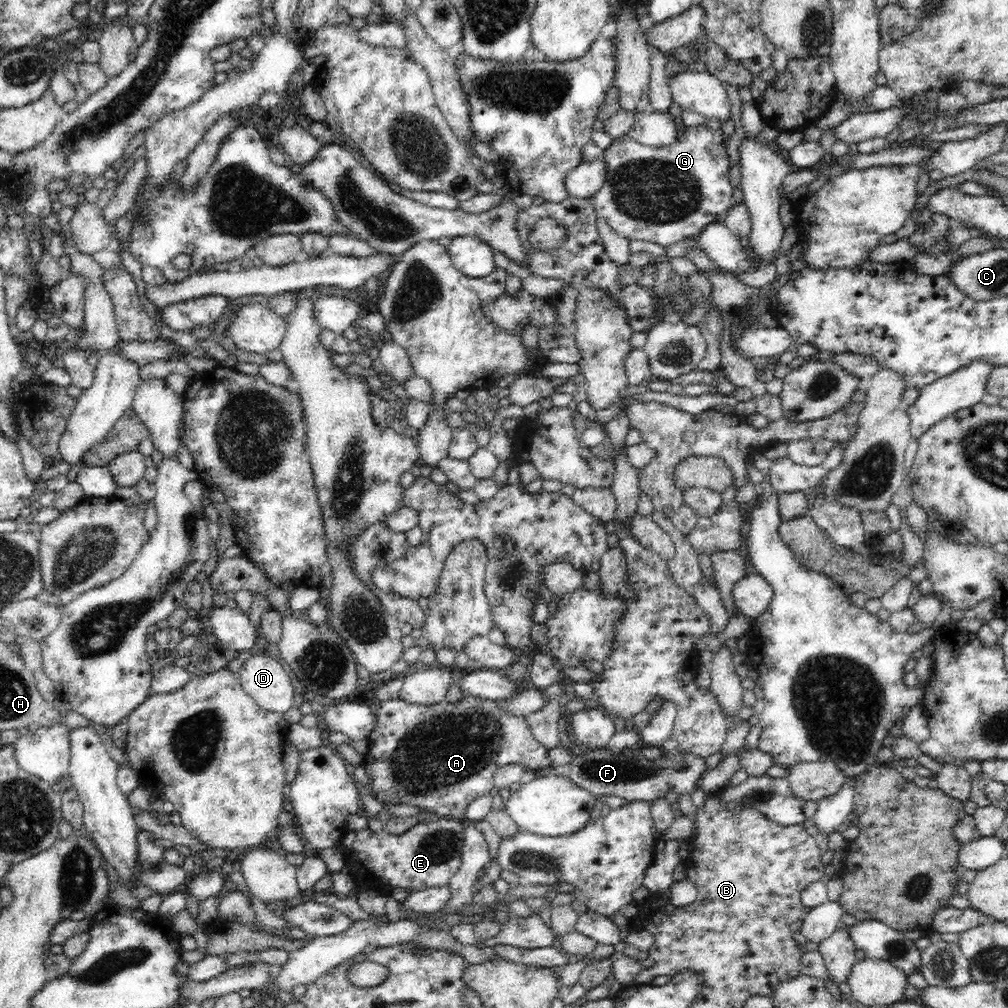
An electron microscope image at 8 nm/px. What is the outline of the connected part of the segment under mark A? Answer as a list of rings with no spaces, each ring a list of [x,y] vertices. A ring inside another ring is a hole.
[[[466,695],[462,699],[448,703],[442,701],[434,703],[430,706],[426,706],[422,703],[406,702],[405,699],[390,699],[382,701],[380,704],[380,710],[376,712],[376,718],[378,718],[378,724],[376,728],[372,730],[369,736],[367,752],[365,753],[365,759],[363,761],[363,767],[366,770],[368,778],[370,778],[368,788],[372,790],[372,794],[376,796],[376,800],[379,800],[384,806],[390,807],[394,804],[406,804],[406,806],[418,806],[421,810],[430,810],[436,815],[441,817],[449,817],[458,820],[465,819],[465,808],[476,798],[489,794],[493,786],[493,776],[497,768],[507,764],[520,764],[526,767],[528,773],[534,772],[538,769],[549,768],[551,765],[548,758],[548,748],[541,745],[536,738],[533,737],[533,731],[529,727],[529,723],[526,722],[524,716],[506,714],[505,710],[500,710],[497,707],[497,703],[494,700],[488,698],[480,698],[479,696]]]

